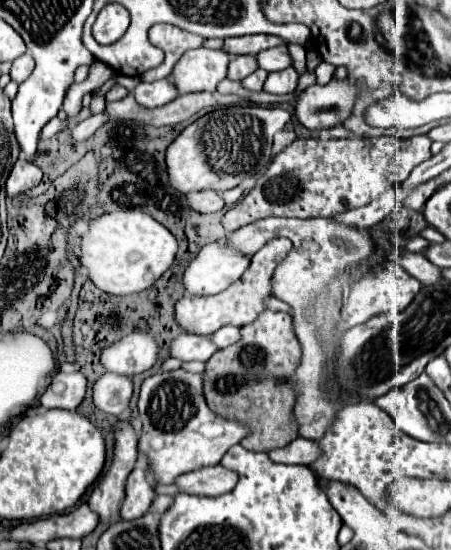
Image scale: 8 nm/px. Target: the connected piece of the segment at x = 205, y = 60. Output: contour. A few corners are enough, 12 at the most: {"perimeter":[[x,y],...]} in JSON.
{"perimeter":[[191,49],[175,65],[179,95],[215,91],[231,55]]}

